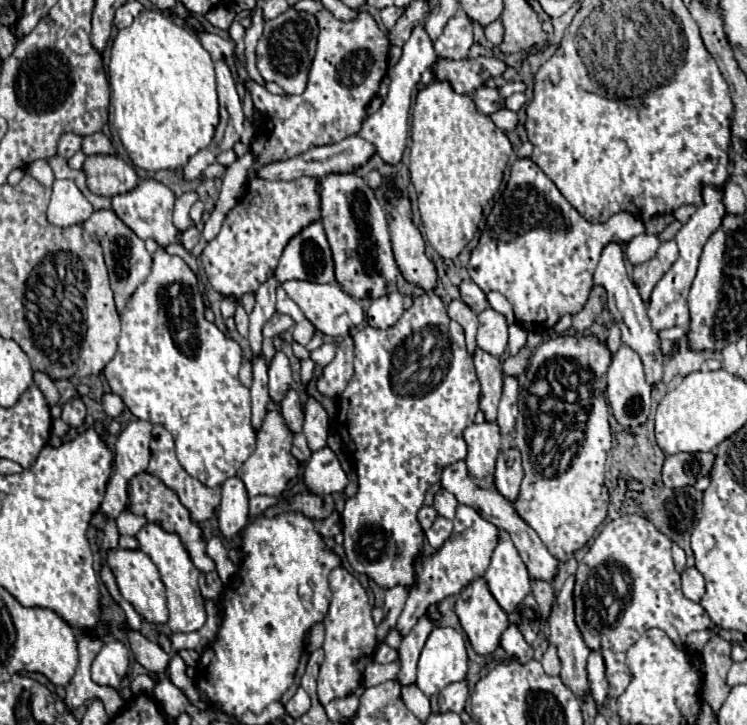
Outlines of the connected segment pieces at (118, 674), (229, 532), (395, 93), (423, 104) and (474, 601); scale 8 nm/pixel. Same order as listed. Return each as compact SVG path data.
M116 640L106 642L92 662L92 680L100 686L118 688L128 672L128 648Z
M230 478L222 484L218 528L226 540L232 540L246 526L248 526L248 494L240 478Z
M422 24L414 28L414 34L410 36L410 40L404 44L404 52L402 52L402 58L398 60L396 66L390 68L388 72L388 78L390 78L390 88L388 88L388 96L384 100L384 104L380 106L380 110L372 116L368 116L362 124L362 130L358 132L358 136L362 136L364 140L372 142L378 150L378 156L390 164L390 166L396 166L400 160L402 160L402 154L404 154L404 148L406 148L406 142L408 142L408 110L410 110L410 96L412 96L412 90L416 88L416 84L420 82L420 76L432 68L432 64L438 60L436 52L434 52L434 46L430 42L430 38L426 36Z
M438 80L420 90L412 110L410 180L418 192L424 234L442 258L456 258L474 238L482 208L500 188L510 154L508 136L474 108L472 96L456 94Z
M482 578L460 592L456 614L476 654L490 656L500 646L500 636L508 628L508 616L502 612Z

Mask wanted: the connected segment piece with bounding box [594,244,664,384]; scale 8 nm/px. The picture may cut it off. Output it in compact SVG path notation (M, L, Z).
M608 244L602 250L598 268L594 272L594 284L606 288L606 292L608 292L608 310L610 310L614 322L620 326L622 342L626 346L630 346L642 358L646 380L650 384L656 384L658 380L662 380L662 362L664 362L664 356L662 356L662 350L660 350L660 338L658 338L658 332L654 332L654 328L650 324L650 318L646 314L646 304L642 302L636 286L632 284L632 280L626 274L624 254L622 254L618 244Z

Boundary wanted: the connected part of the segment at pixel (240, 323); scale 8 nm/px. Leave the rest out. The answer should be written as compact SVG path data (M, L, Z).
M238 304L238 308L236 308L234 320L236 320L236 330L238 330L242 336L248 336L248 314L244 312L244 308L242 308L240 304Z

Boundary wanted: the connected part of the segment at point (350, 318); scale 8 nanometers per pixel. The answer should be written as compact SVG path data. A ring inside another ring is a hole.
M290 280L282 284L288 296L302 308L306 318L316 326L326 336L344 336L350 332L354 326L362 324L364 312L362 306L348 294L342 292L342 288L332 282L332 284L316 284L316 282L306 282L306 280Z

